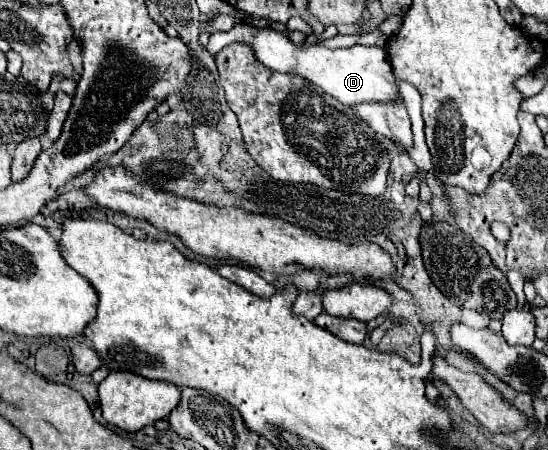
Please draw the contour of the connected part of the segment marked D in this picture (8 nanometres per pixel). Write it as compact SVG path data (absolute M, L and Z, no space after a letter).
M250 23L234 25L230 31L214 31L208 41L208 53L216 55L224 47L232 43L246 43L252 47L256 59L280 73L300 75L308 83L320 87L326 95L338 99L344 105L358 105L358 103L384 103L384 101L398 101L398 87L394 83L392 67L388 63L388 53L382 47L364 47L352 45L348 49L328 49L320 43L316 45L298 45L288 39L286 31L276 31L270 27L254 27Z

